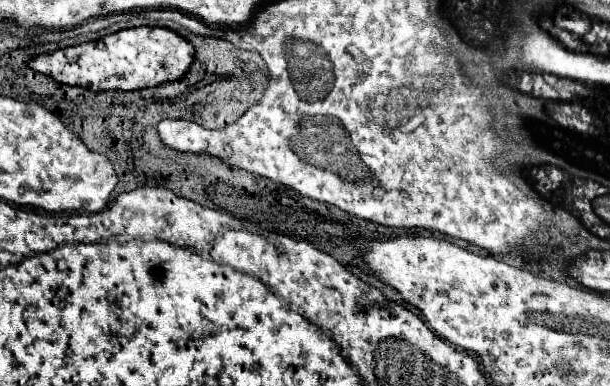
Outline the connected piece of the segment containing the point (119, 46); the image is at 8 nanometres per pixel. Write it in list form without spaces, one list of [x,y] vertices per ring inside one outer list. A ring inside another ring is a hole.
[[[137,26],[101,40],[59,48],[51,54],[39,54],[27,64],[39,74],[51,76],[61,84],[83,86],[89,90],[141,90],[163,82],[179,80],[193,62],[193,46],[169,28]]]

